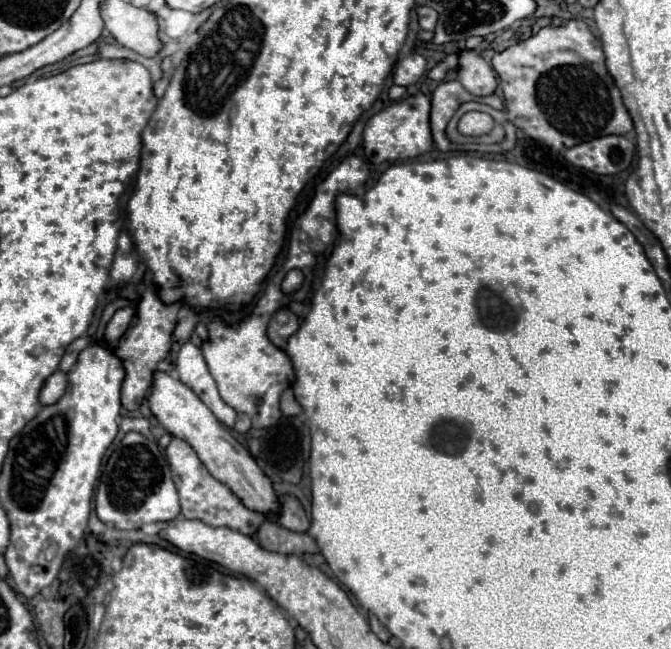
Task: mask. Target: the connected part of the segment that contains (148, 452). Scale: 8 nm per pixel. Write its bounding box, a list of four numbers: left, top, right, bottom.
[95,433,179,529]

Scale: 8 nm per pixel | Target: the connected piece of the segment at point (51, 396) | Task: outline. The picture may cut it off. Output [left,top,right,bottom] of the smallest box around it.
[41,371,67,405]

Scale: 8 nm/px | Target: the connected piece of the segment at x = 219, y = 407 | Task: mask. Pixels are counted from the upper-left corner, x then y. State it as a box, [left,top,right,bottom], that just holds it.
[175,343,237,427]

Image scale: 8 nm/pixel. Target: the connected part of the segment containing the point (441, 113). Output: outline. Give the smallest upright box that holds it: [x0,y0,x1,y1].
[431,81,503,153]

